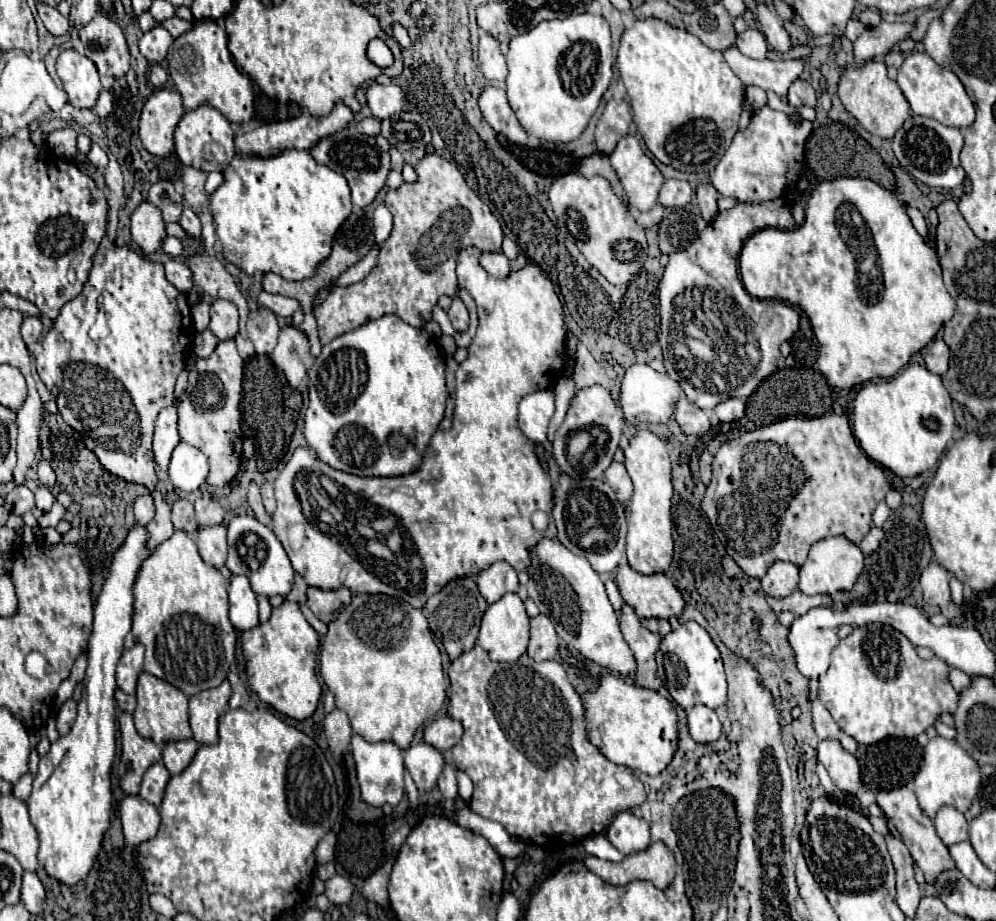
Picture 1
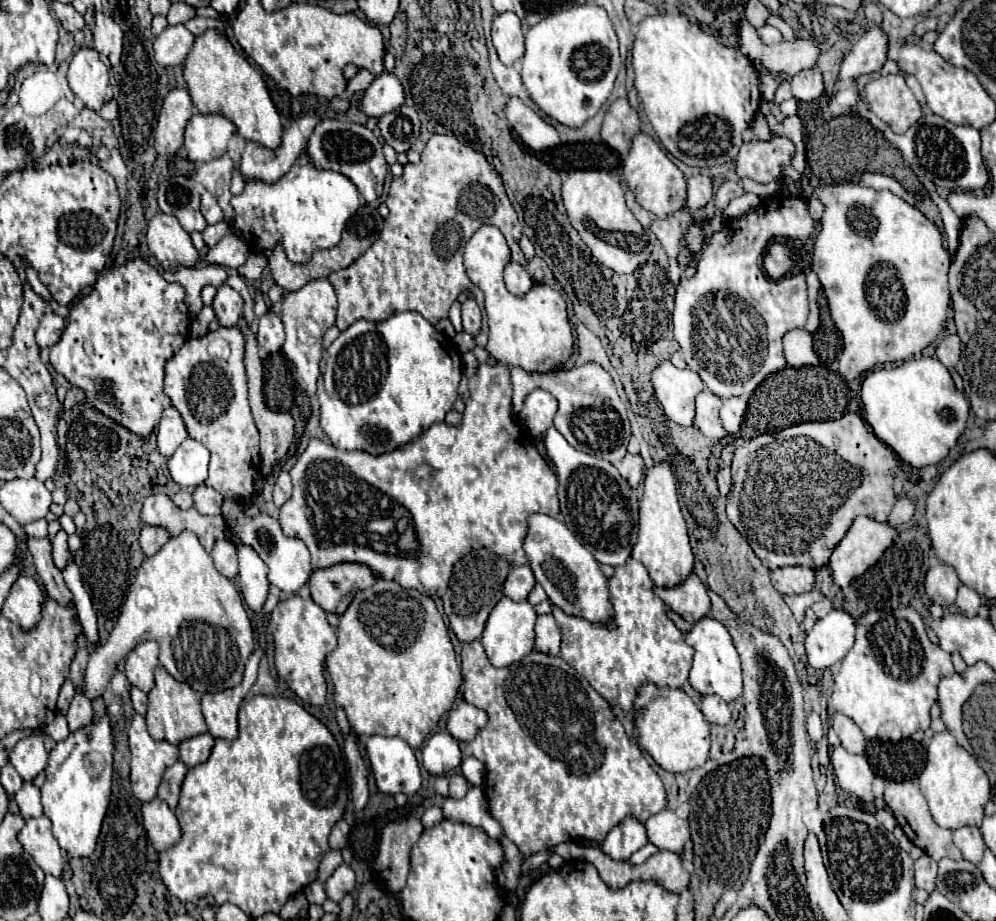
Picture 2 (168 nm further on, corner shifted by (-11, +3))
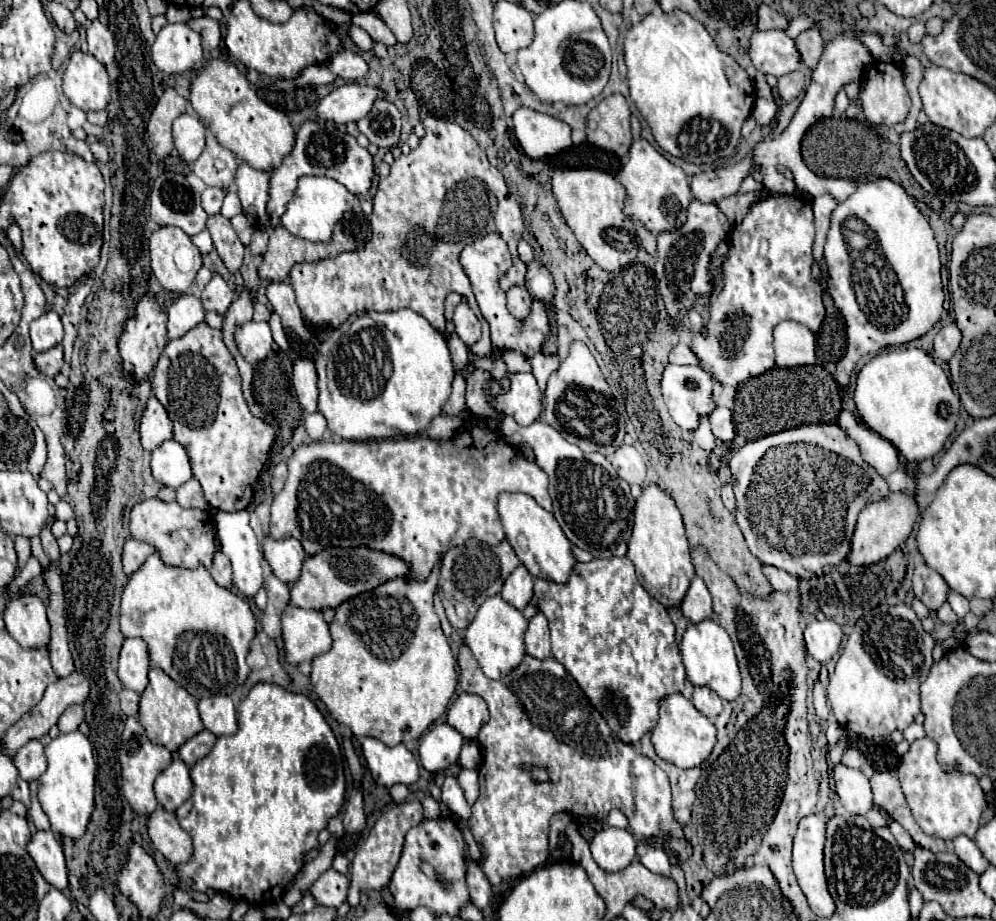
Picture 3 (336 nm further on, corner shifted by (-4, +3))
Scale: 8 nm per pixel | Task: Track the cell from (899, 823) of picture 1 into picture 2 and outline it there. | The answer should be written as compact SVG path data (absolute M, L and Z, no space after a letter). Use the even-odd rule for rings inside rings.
M911 779L911 781L887 781L885 785L885 803L891 807L891 811L893 811L897 821L899 821L899 815L905 819L903 831L911 839L911 843L917 845L919 849L923 849L931 859L935 859L935 861L939 861L943 857L961 859L959 849L951 841L951 831L939 827L933 821L933 817L929 813L929 807L927 807L927 801L925 801L925 797L923 797L923 793L920 791L917 779Z

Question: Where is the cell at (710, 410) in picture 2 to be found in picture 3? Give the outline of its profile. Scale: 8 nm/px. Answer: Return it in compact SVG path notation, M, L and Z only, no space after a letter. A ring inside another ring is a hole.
M702 417L702 423L700 423L698 431L694 431L694 437L696 437L696 443L698 443L704 451L712 451L712 449L716 447L716 437L714 437L712 431L710 431L708 417Z

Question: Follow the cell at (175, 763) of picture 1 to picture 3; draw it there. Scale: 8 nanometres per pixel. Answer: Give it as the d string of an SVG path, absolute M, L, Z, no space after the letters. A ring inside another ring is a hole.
M200 731L198 735L194 735L190 741L186 741L180 749L178 749L178 755L180 759L192 767L198 759L202 759L204 755L208 755L208 751L214 747L216 743L216 735L210 733L210 731Z

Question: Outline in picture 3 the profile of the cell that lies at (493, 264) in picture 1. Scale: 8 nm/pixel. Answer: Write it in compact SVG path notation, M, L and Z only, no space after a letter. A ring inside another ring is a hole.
M512 287L508 293L508 311L518 319L524 321L528 317L530 305L532 305L532 297L524 287Z

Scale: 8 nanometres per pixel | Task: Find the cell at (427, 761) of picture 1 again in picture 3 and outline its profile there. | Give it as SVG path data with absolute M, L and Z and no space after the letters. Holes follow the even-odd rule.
M448 723L434 725L420 741L420 763L430 773L440 773L458 761L464 737Z

